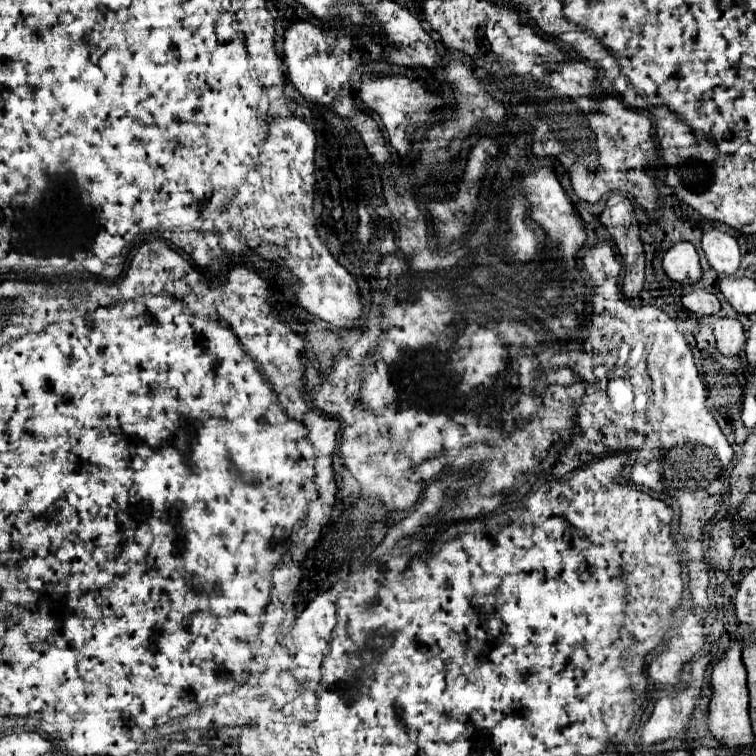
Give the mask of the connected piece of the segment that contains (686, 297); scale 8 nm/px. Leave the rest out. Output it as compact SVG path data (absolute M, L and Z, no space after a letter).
M689 287L689 289L685 289L681 301L683 301L683 305L689 311L693 311L697 315L713 315L713 313L717 313L721 309L719 299L713 293L701 289L701 287Z

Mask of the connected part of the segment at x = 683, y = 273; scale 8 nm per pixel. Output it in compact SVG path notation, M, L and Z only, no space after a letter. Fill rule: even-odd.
M687 241L673 245L663 257L663 271L679 283L695 283L701 279L701 265L695 247Z

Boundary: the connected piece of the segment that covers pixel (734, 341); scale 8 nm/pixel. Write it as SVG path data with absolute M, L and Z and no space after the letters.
M717 317L713 323L717 349L723 355L737 355L745 343L743 327L735 317Z

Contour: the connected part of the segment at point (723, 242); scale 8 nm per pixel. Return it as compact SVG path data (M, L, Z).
M709 229L703 233L701 243L705 257L709 259L711 267L721 275L733 275L739 269L739 245L737 241L719 229Z

